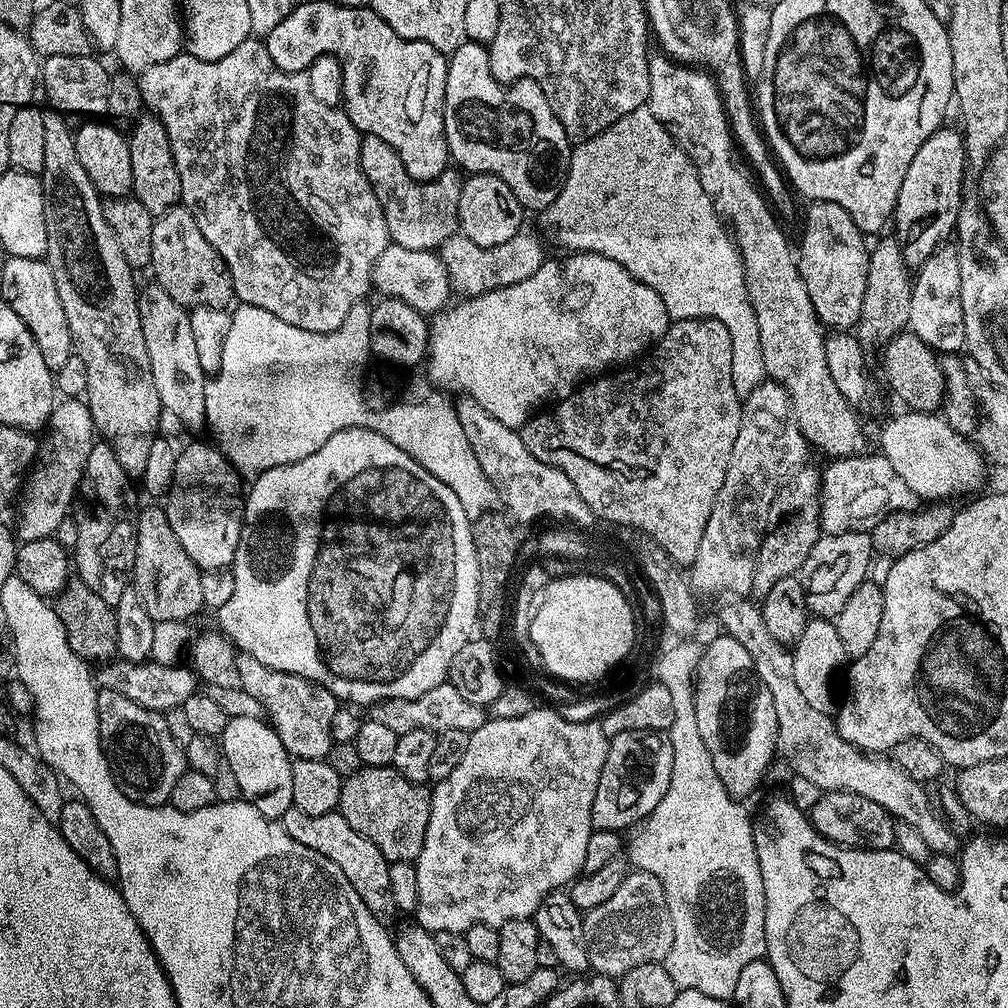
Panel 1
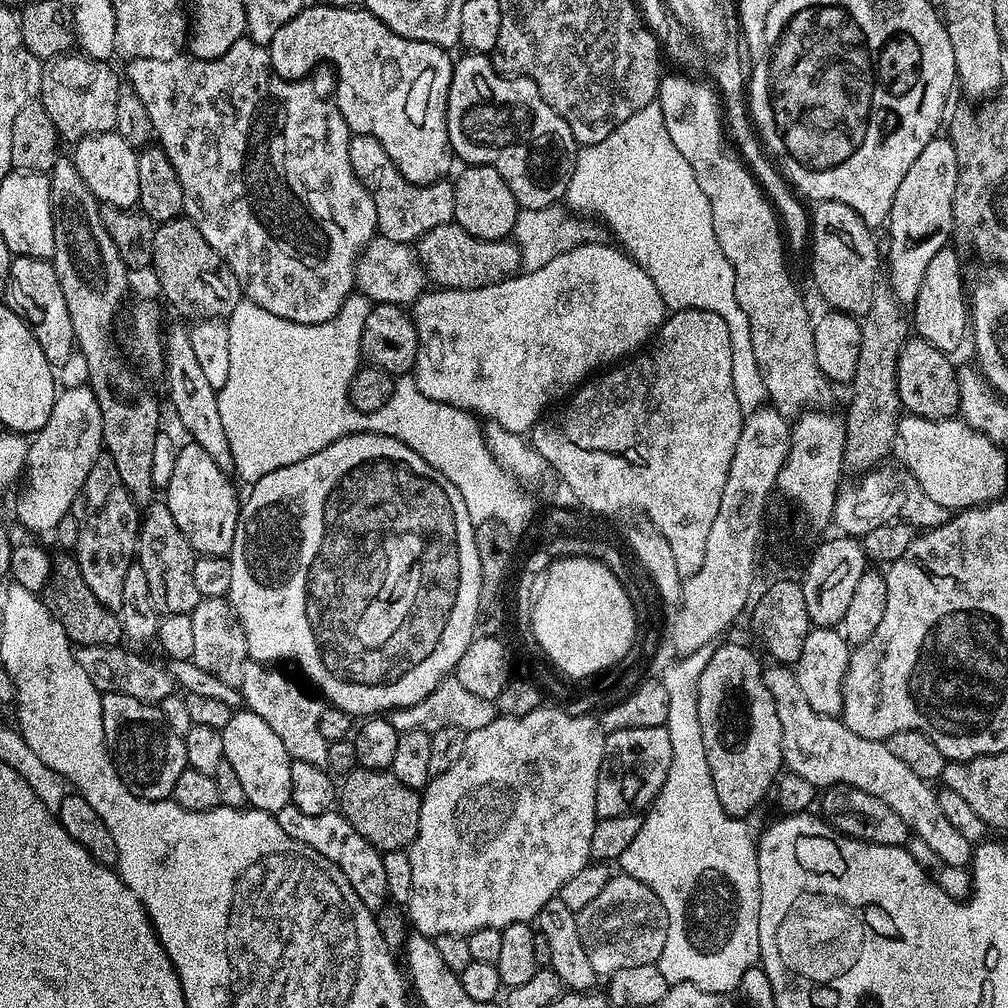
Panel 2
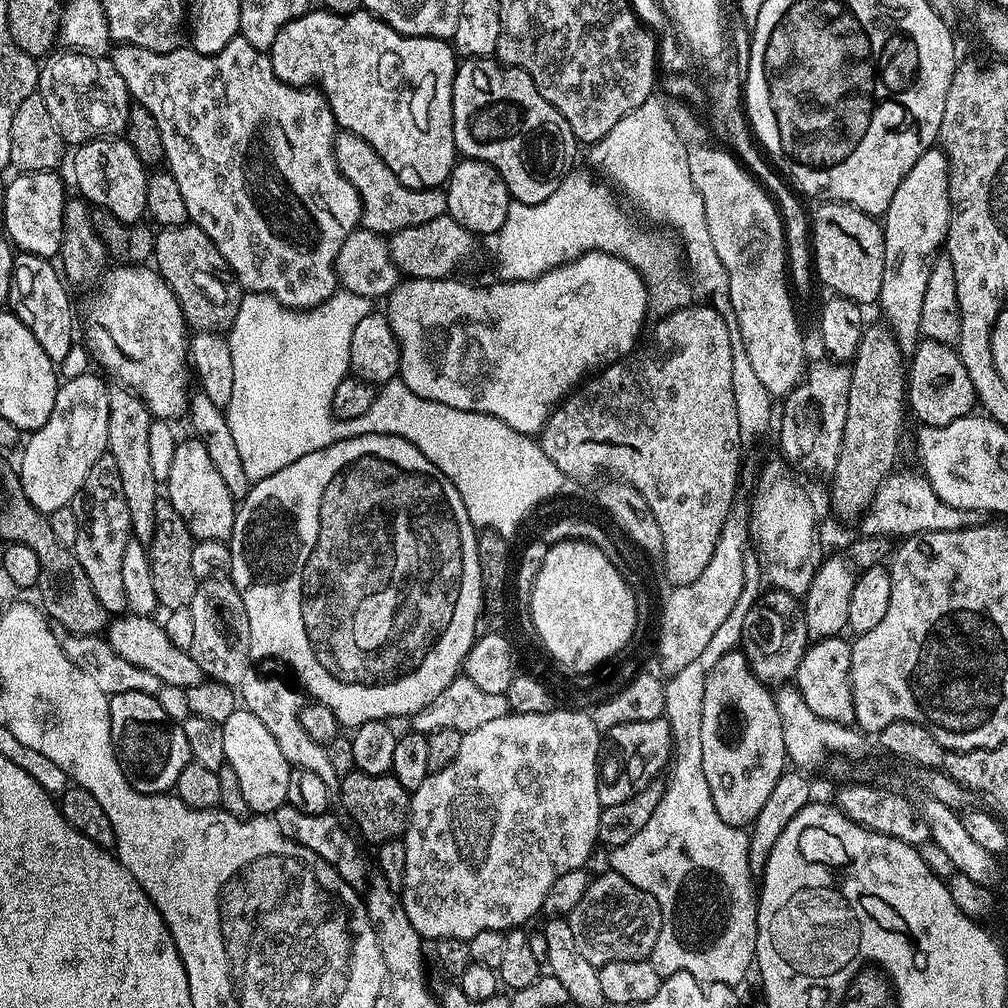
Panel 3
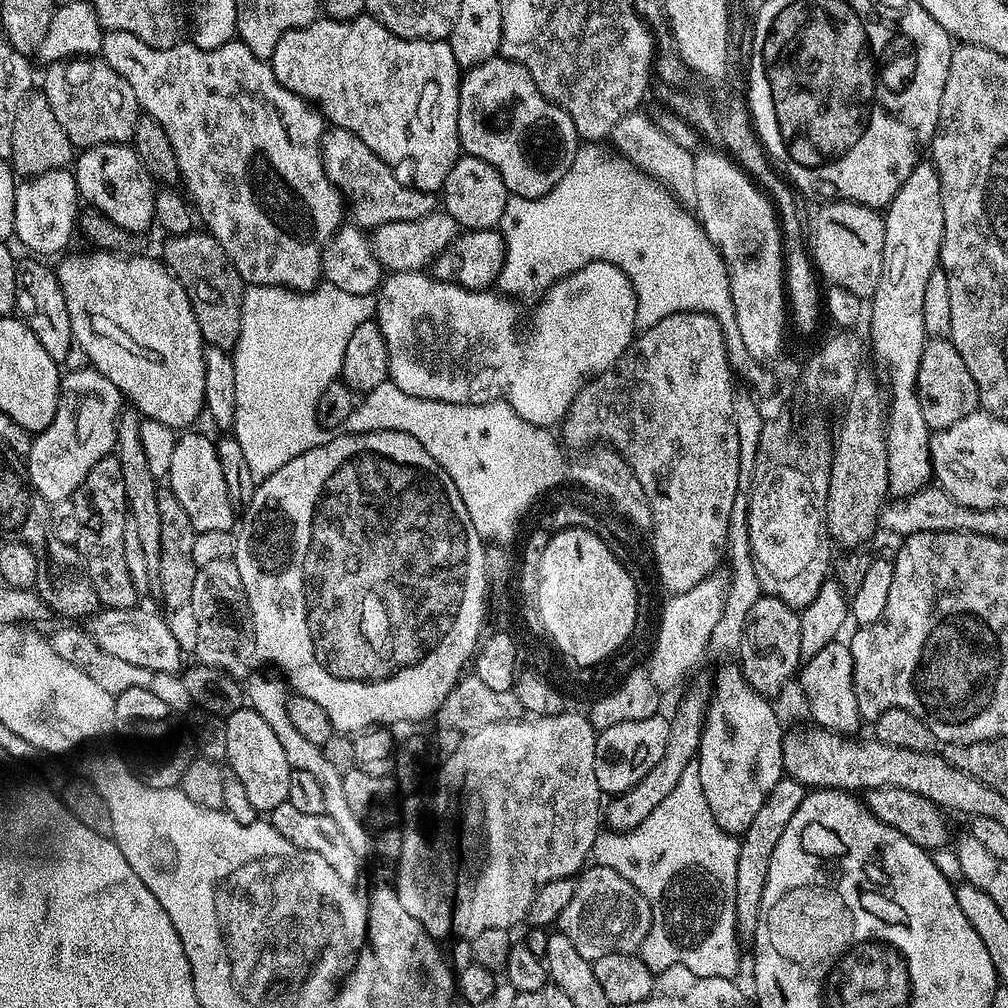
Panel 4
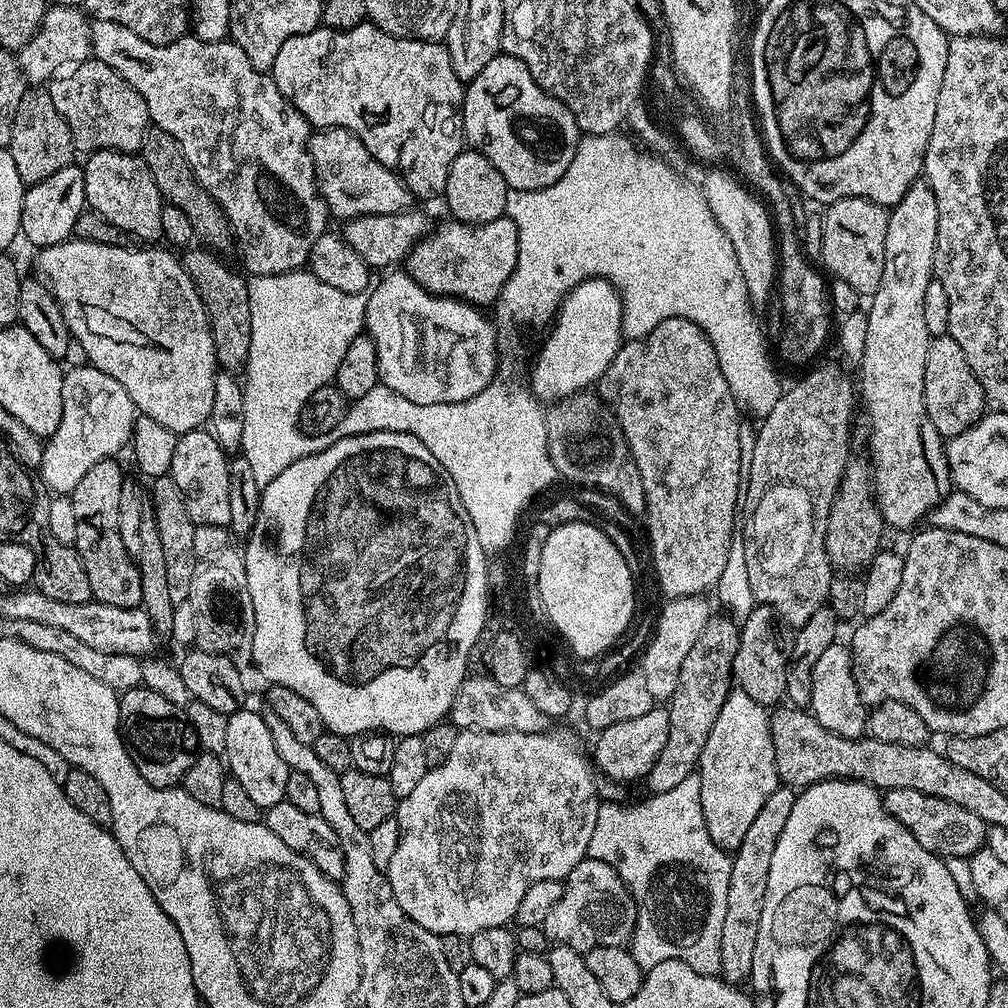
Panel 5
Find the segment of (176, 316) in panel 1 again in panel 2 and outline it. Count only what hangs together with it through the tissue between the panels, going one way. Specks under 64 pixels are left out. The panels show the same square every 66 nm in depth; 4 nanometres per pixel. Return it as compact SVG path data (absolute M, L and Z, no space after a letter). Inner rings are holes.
M183 323L167 329L164 341L164 359L162 376L168 379L168 400L176 411L182 427L188 431L187 439L191 443L202 446L210 459L218 465L218 470L229 474L235 473L234 454L230 454L230 438L226 438L226 430L222 427L222 417L218 414L216 401L217 389L210 386L210 381L202 375L202 369L194 358L194 350L190 346L188 328Z

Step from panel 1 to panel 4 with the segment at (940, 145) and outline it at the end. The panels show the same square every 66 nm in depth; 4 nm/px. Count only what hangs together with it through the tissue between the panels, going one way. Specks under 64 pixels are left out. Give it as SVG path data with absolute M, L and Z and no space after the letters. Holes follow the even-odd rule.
M921 162L914 166L914 170L910 170L910 178L906 178L906 182L902 182L902 190L898 190L898 194L894 194L894 198L883 213L883 218L884 265L882 266L882 278L878 282L878 290L874 290L874 294L870 297L872 313L868 316L868 332L872 335L872 352L876 355L877 369L881 377L888 372L918 372L918 362L922 362L922 350L929 339L926 334L926 321L922 318L922 301L926 295L926 281L930 279L930 274L934 274L934 270L940 262L940 247L942 246L942 234L944 233L944 223L942 222L942 186L938 182L938 170L932 163Z

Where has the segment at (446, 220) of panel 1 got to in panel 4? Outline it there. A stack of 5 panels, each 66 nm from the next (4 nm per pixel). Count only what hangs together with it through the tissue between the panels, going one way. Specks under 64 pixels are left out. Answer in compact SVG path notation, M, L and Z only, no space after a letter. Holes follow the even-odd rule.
M325 127L320 139L320 153L328 180L344 197L351 223L357 228L374 230L388 222L414 222L437 211L438 200L433 193L419 192L417 188L404 185L388 164L350 130Z

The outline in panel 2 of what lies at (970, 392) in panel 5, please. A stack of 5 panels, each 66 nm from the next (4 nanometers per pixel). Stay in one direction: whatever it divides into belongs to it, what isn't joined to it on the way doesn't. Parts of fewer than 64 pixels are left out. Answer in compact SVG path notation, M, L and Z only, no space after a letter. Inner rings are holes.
M909 335L900 351L896 375L900 407L905 413L931 420L947 420L959 413L958 368L957 365L952 365L952 360L953 357L938 350L938 346L930 346L930 342L918 335Z

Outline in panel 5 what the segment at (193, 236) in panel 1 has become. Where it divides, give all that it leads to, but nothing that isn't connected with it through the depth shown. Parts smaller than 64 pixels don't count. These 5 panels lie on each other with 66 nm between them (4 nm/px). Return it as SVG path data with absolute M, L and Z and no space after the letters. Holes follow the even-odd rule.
M193 247L185 251L182 263L190 278L196 284L208 311L208 321L212 327L216 363L223 371L233 374L243 373L248 366L250 354L250 298L248 280L240 277L224 260L219 260L204 248Z

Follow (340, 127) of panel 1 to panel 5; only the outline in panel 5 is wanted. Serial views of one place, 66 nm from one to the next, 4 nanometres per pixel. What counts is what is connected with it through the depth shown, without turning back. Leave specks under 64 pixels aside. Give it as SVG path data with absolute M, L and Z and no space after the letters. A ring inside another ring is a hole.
M92 20L91 25L92 56L101 60L106 66L110 66L110 70L122 74L122 78L126 78L126 82L130 82L130 86L134 86L134 90L138 90L138 94L142 94L148 107L149 121L155 127L166 130L166 134L170 134L170 138L174 138L178 142L186 162L190 162L190 170L194 170L194 178L198 178L198 182L207 190L210 198L214 198L216 205L223 210L228 225L232 227L234 240L240 243L240 252L244 255L244 264L249 268L249 273L257 276L277 276L280 272L289 271L291 264L288 263L292 260L292 252L288 249L288 243L291 242L292 236L288 233L287 224L292 224L295 220L320 220L323 216L329 215L328 208L324 205L324 199L316 189L316 175L308 153L308 137L310 135L308 120L302 118L300 111L281 94L271 75L257 70L250 62L250 58L246 58L246 54L242 54L242 50L233 44L231 39L202 42L197 36L186 34L169 44L151 44L146 42L146 38L138 38L138 34L134 34L134 30L126 30L126 26L118 26L118 22Z

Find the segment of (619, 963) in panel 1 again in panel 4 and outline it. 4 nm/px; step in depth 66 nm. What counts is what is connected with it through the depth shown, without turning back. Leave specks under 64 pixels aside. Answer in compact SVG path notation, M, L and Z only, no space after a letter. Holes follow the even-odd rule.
M593 863L579 873L574 898L557 918L555 927L587 960L606 958L606 954L639 953L652 929L653 905L614 870Z

